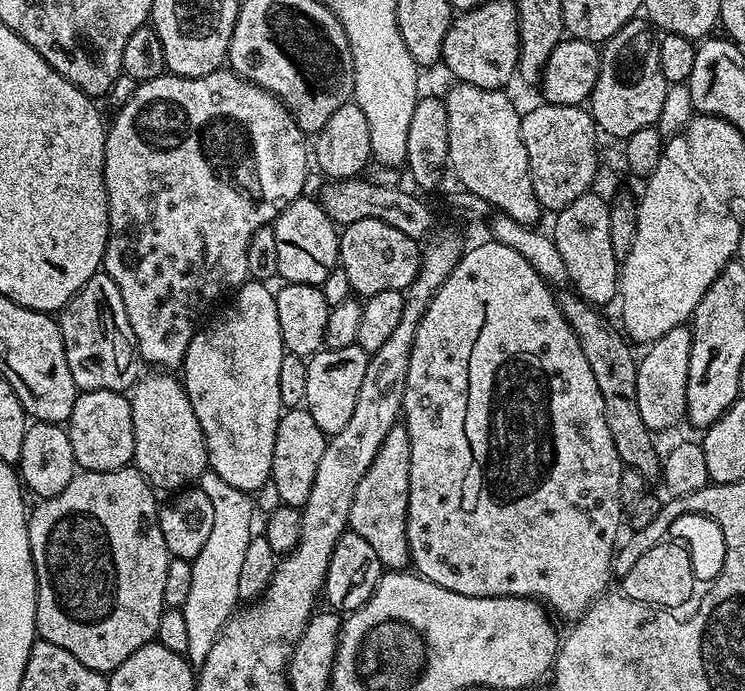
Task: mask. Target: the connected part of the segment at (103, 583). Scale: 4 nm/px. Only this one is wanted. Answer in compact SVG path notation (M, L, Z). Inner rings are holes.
M134 466L119 468L113 472L86 472L77 471L64 489L58 494L41 499L36 509L31 509L28 517L28 537L30 538L30 550L32 561L36 567L36 631L39 639L46 642L54 642L54 646L62 646L62 650L70 650L82 666L86 666L95 672L111 674L134 650L138 650L143 644L153 643L158 630L158 618L164 612L166 601L164 591L168 588L168 562L170 555L167 550L166 540L159 526L157 493L151 484L144 479L141 472Z

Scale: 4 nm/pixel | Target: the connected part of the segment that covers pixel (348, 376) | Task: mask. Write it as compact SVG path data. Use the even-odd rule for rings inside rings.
M355 343L321 350L308 360L304 404L310 418L318 422L325 437L337 436L346 426L346 422L350 422L350 414L354 414L354 402L358 402L358 390L362 390L362 378L366 378L369 359L369 352L362 350L359 344Z

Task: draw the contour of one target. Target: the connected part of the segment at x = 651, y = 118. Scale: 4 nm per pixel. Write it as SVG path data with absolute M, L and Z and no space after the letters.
M644 18L627 20L599 49L600 69L590 97L597 129L608 136L626 138L634 130L653 127L662 112L669 83L662 74L660 45L653 25Z

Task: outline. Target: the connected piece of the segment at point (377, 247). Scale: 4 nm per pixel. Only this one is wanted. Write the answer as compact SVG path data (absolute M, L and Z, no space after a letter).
M355 220L339 233L339 238L338 264L344 270L351 291L357 297L367 298L382 294L382 290L404 292L411 286L420 269L422 252L417 241L381 220Z

